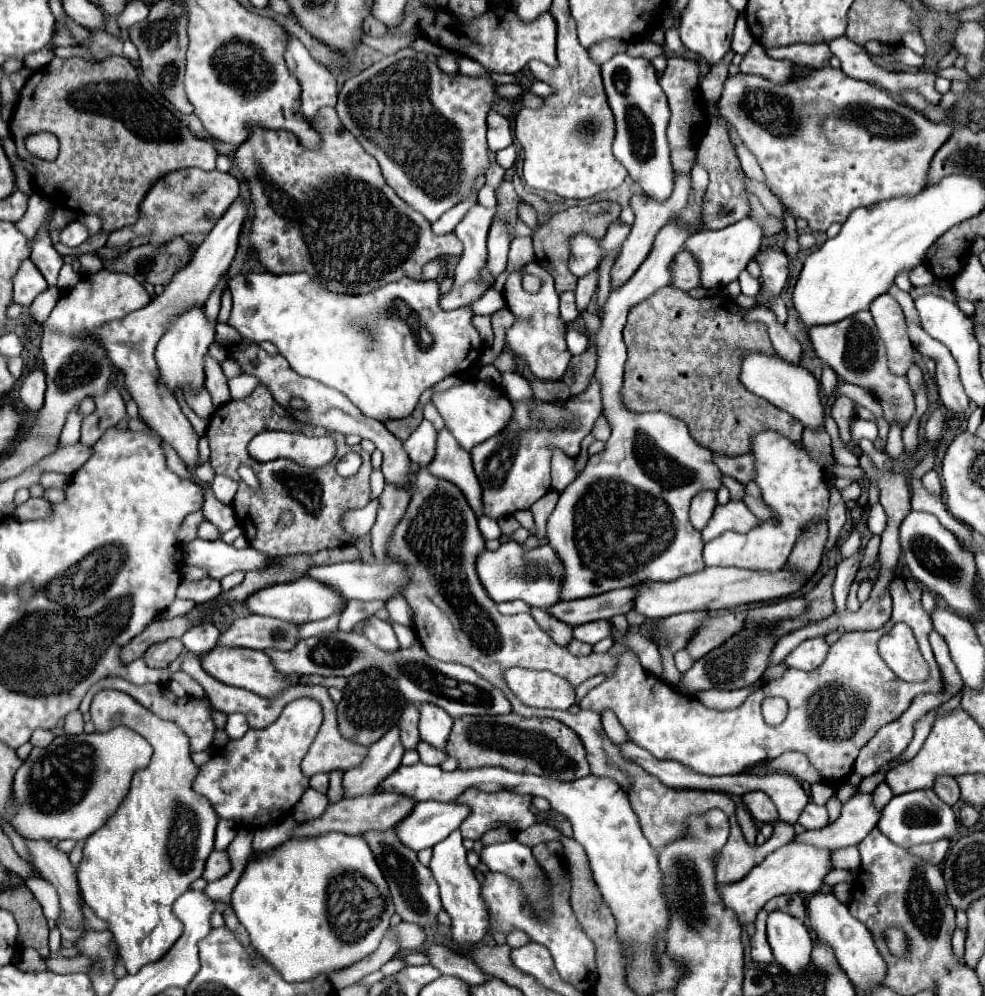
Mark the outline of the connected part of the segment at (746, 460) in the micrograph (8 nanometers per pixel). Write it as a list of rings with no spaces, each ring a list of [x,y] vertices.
[[[712,453],[712,461],[724,475],[730,475],[740,483],[752,481],[752,477],[754,477],[754,459],[750,453],[736,455],[736,457],[724,455],[724,453]]]

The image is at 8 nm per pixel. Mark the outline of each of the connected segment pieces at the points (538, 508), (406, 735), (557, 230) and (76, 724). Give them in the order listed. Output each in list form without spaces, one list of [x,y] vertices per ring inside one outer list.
[[[548,491],[542,499],[538,499],[530,511],[534,515],[534,521],[536,521],[536,529],[538,529],[538,537],[544,537],[546,535],[546,523],[548,523],[548,517],[550,513],[554,511],[556,503],[558,503],[558,497],[560,493],[558,491]]]
[[[406,703],[406,709],[402,713],[402,719],[398,723],[400,729],[400,741],[404,745],[404,749],[416,749],[420,735],[418,735],[418,707],[414,703]]]
[[[601,201],[592,202],[585,206],[575,206],[566,209],[566,211],[560,211],[560,213],[554,213],[550,215],[550,219],[542,225],[538,225],[538,222],[531,217],[527,216],[527,211],[524,209],[526,203],[522,203],[519,207],[519,218],[522,217],[524,221],[528,221],[528,225],[531,226],[534,235],[532,235],[532,243],[534,243],[534,253],[536,253],[536,261],[548,269],[548,273],[554,277],[554,283],[556,291],[560,294],[566,291],[575,291],[578,278],[574,276],[568,269],[568,257],[570,257],[570,237],[574,237],[576,233],[588,233],[590,237],[594,239],[601,239],[608,229],[608,227],[615,222],[622,223],[620,219],[620,206],[615,202]]]
[[[80,711],[70,713],[70,715],[66,717],[64,733],[66,733],[66,735],[80,735],[80,733],[84,733],[84,719],[82,719],[82,713],[80,713]]]

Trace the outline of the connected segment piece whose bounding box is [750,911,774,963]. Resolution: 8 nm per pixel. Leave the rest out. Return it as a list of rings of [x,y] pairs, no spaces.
[[[760,911],[760,919],[756,919],[756,933],[750,939],[752,959],[756,963],[770,963],[770,961],[774,961],[772,949],[770,949],[768,939],[766,939],[766,917],[768,917],[768,911]]]

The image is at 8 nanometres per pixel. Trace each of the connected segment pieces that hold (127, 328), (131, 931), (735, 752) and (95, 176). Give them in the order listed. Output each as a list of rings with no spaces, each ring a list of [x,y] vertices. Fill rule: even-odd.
[[[238,199],[222,215],[222,219],[214,225],[214,229],[208,233],[206,241],[196,249],[196,253],[194,253],[192,261],[186,265],[186,269],[182,269],[178,275],[174,275],[170,285],[166,285],[166,289],[160,295],[156,295],[146,307],[126,315],[120,321],[110,321],[94,333],[94,337],[106,347],[106,353],[108,353],[112,365],[116,365],[118,369],[124,371],[126,385],[130,389],[132,399],[138,403],[140,417],[158,433],[158,437],[162,441],[166,441],[178,453],[178,457],[190,469],[194,469],[198,463],[198,435],[192,429],[186,415],[180,411],[176,397],[160,383],[156,361],[154,361],[154,347],[156,347],[158,339],[166,333],[166,329],[174,323],[174,319],[178,319],[178,315],[182,315],[184,311],[188,311],[192,307],[204,305],[208,295],[218,285],[218,281],[226,275],[226,271],[234,259],[236,247],[238,247],[238,235],[240,235],[240,227],[242,227],[244,219],[246,219],[246,205],[242,199]]]
[[[102,689],[94,697],[90,715],[96,731],[108,731],[112,727],[126,725],[140,733],[154,749],[148,767],[132,775],[130,789],[116,813],[112,813],[108,821],[86,839],[82,861],[78,865],[78,885],[86,905],[90,905],[100,919],[108,921],[126,971],[136,973],[142,965],[158,961],[182,935],[182,921],[172,913],[172,905],[182,893],[188,891],[188,885],[202,875],[206,857],[214,849],[218,815],[214,815],[208,799],[192,789],[192,781],[198,775],[198,765],[192,761],[188,735],[174,721],[160,719],[158,715],[146,711],[146,707],[142,707],[130,695],[114,689]]]
[[[896,573],[888,591],[896,593],[896,601],[892,617],[882,629],[844,633],[830,647],[828,657],[820,667],[814,671],[788,669],[782,677],[768,681],[740,707],[730,711],[708,709],[698,699],[682,699],[674,687],[654,679],[654,675],[648,675],[630,651],[620,653],[614,675],[582,699],[576,697],[574,687],[570,687],[564,677],[550,671],[526,671],[516,667],[506,671],[506,683],[518,699],[530,707],[568,709],[578,705],[590,711],[612,709],[632,743],[650,751],[656,759],[676,761],[692,771],[696,769],[694,773],[700,775],[736,775],[758,761],[774,759],[786,751],[800,751],[824,775],[824,779],[838,781],[852,771],[860,749],[878,733],[878,729],[898,719],[916,695],[944,691],[944,679],[928,643],[932,621],[920,605],[922,587],[908,573]],[[896,623],[906,623],[914,633],[920,633],[920,651],[930,665],[930,679],[926,683],[906,683],[898,679],[880,659],[878,639]],[[766,697],[786,699],[790,719],[786,717],[780,725],[770,727],[760,709]]]
[[[116,55],[106,57],[102,63],[90,63],[84,57],[54,57],[46,67],[32,73],[14,107],[10,133],[18,147],[20,159],[34,167],[36,191],[52,199],[52,203],[62,209],[72,209],[74,213],[98,213],[104,219],[104,231],[134,225],[140,217],[140,203],[148,195],[150,187],[164,175],[188,167],[198,167],[204,171],[212,171],[216,167],[214,147],[194,137],[182,121],[158,105],[156,99],[138,83],[134,65],[126,57]],[[38,131],[48,131],[58,137],[60,153],[54,161],[36,159],[26,151],[26,147],[22,147],[24,139]]]

